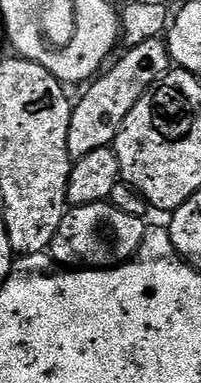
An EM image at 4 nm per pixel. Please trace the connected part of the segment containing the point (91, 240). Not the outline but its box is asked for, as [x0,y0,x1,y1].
[51,201,146,269]

